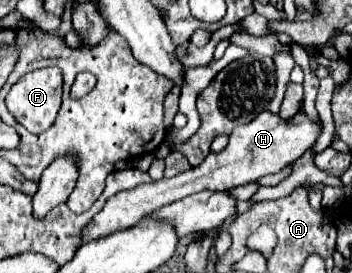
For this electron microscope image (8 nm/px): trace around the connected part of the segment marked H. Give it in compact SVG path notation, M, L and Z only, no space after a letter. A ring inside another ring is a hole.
M262 111L248 125L236 127L232 131L230 141L224 151L210 153L198 167L192 167L190 171L184 171L172 179L160 179L152 185L138 185L134 189L116 193L116 197L110 197L104 209L92 219L92 225L84 229L84 243L98 237L106 237L114 231L132 227L142 217L150 215L152 211L158 211L160 207L170 205L172 201L184 199L192 193L198 193L204 189L212 189L212 191L232 189L232 187L256 181L264 175L278 173L284 165L294 163L306 149L310 149L314 141L318 139L318 135L320 135L320 127L312 123L308 115L304 113L296 113L290 119L282 119L276 113Z

